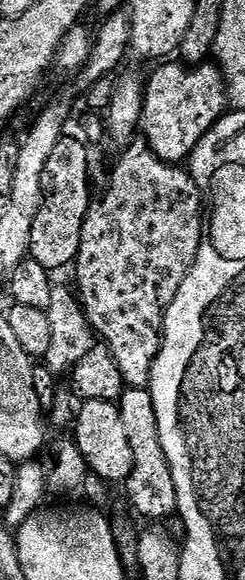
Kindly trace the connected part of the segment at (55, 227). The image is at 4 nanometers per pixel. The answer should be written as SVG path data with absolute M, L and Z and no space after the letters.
M62 137L61 143L51 152L51 160L45 169L43 196L39 216L31 224L29 257L34 258L43 268L57 272L64 266L72 267L77 260L79 244L83 236L83 220L89 211L89 151L80 137Z

